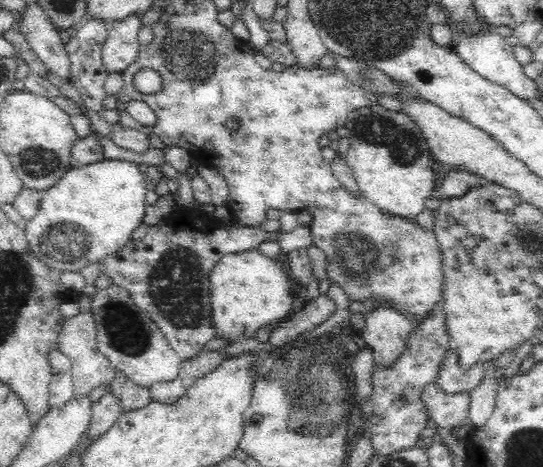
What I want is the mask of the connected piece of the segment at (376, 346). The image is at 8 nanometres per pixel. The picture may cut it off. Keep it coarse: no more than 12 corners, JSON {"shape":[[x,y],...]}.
{"shape":[[391,306],[367,315],[361,336],[373,363],[390,364],[414,323]]}

